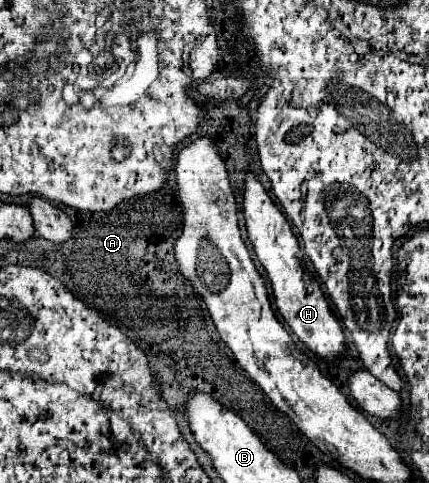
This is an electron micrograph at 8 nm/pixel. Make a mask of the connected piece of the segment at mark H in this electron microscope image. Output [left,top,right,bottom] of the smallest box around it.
[243,171,345,361]

